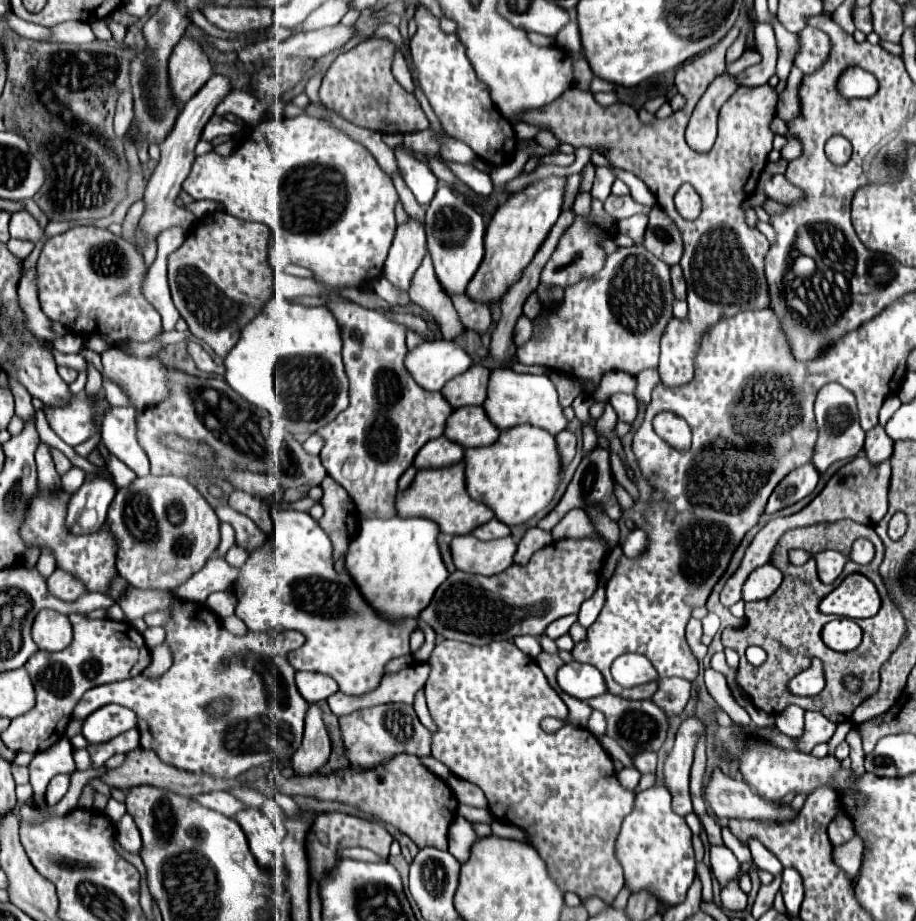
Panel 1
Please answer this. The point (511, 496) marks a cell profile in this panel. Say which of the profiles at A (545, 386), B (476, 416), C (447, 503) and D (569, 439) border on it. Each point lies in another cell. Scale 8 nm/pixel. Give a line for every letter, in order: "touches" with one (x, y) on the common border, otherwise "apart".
A: touches (533, 425)
B: touches (486, 445)
C: touches (474, 497)
D: touches (559, 452)

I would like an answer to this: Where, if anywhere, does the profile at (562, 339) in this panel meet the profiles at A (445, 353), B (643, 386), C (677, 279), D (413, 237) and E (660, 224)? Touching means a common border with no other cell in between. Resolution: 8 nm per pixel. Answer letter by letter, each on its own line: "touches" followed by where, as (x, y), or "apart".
A: apart
B: touches (644, 369)
C: touches (671, 283)
D: apart
E: touches (654, 255)

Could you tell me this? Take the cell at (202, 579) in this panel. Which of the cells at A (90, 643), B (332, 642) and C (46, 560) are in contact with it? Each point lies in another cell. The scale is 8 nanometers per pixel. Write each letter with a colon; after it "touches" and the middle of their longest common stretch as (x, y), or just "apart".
A: apart
B: touches (236, 578)
C: apart

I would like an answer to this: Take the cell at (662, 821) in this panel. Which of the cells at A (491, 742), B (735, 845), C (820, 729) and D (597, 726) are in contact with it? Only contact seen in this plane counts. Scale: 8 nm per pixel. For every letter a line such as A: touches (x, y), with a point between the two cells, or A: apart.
A: touches (618, 835)
B: apart
C: apart
D: apart

